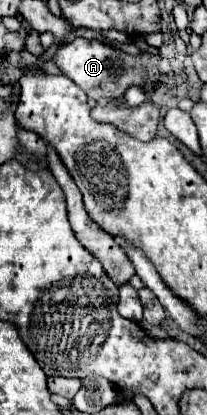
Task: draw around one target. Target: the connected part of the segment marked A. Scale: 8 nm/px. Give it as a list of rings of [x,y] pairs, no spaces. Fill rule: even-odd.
[[[76,37],[74,41],[60,43],[56,47],[56,53],[54,53],[52,61],[60,67],[62,73],[66,73],[66,77],[70,77],[92,99],[122,97],[126,87],[140,85],[144,81],[146,71],[150,75],[154,75],[154,79],[158,79],[156,73],[160,71],[158,65],[156,65],[156,55],[146,53],[144,57],[132,57],[124,51],[118,53],[118,51],[106,47],[98,39],[82,39],[82,37]],[[140,73],[142,73],[142,77],[140,77]]]

